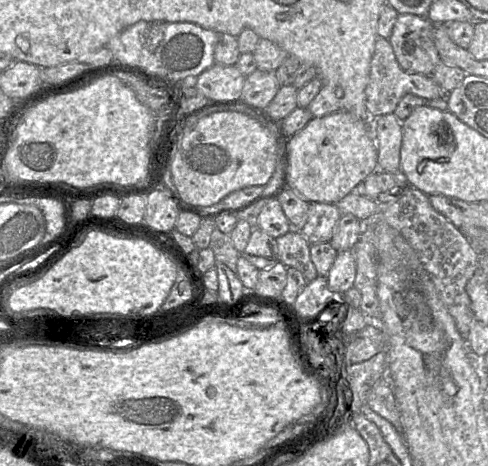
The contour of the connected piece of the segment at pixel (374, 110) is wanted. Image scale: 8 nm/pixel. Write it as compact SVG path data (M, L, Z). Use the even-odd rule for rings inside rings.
M377 37L370 63L369 82L365 89L366 108L371 119L391 114L406 94L413 94L425 100L446 96L441 87L431 76L410 73L399 65L394 50L388 39Z

